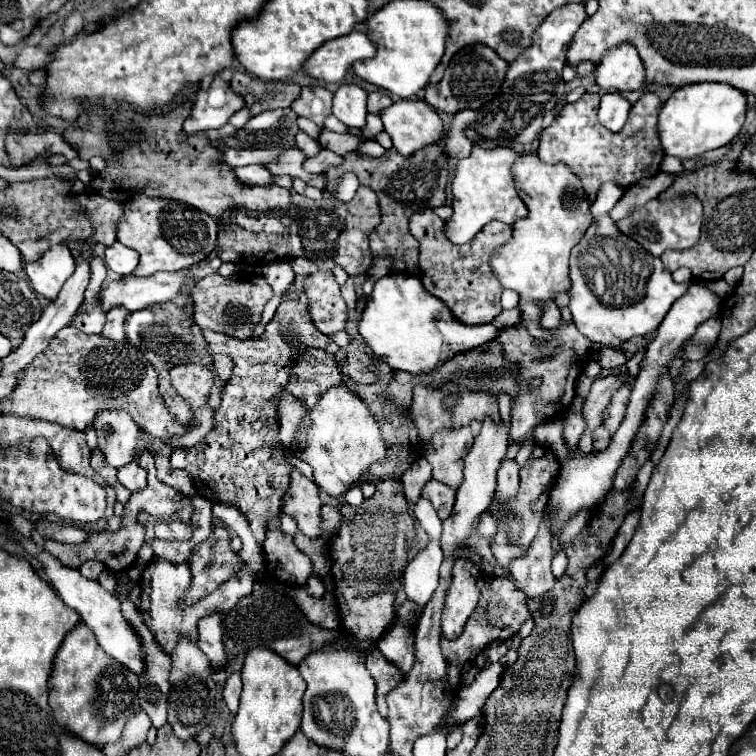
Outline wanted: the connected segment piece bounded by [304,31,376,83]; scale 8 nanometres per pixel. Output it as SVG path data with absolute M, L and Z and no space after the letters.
M352 31L342 39L330 39L320 45L304 63L304 71L318 81L336 83L342 81L354 61L374 57L374 49L374 43L364 33Z

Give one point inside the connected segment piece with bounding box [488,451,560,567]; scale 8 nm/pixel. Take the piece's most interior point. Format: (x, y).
(518, 519)

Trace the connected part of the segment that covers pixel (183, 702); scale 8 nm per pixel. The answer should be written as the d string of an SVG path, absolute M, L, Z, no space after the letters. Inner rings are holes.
M178 637L176 647L170 651L170 695L168 695L168 723L172 725L176 737L190 739L214 721L214 695L216 685L212 681L212 667L200 647L188 637Z

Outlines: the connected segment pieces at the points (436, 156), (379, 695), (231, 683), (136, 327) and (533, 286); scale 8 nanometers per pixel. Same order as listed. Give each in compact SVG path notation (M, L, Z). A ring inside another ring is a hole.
M428 145L416 151L410 157L404 157L396 153L394 149L388 149L384 157L374 159L368 155L360 153L346 153L344 163L326 169L322 175L326 177L326 191L332 191L342 177L342 173L352 171L358 175L362 185L368 185L376 191L380 199L380 209L382 209L382 223L372 231L370 235L370 249L372 255L392 255L396 259L396 269L400 273L412 273L412 267L416 267L418 261L418 241L410 235L408 229L408 219L414 211L422 207L434 207L434 197L436 205L444 205L446 201L446 181L448 181L448 161L440 145Z
M374 647L372 651L366 653L366 667L370 671L370 675L374 677L376 681L376 705L378 705L378 713L382 717L388 715L388 705L386 705L386 695L388 691L392 691L392 687L396 687L402 679L404 679L404 673L394 665L390 663L378 647Z
M232 673L224 685L224 701L228 705L228 709L232 711L232 715L236 715L238 711L238 703L240 703L240 693L242 693L242 681L238 673Z
M156 303L142 311L134 311L126 317L126 337L132 345L138 345L138 349L142 349L142 353L154 363L154 369L158 373L158 383L160 383L160 395L162 395L168 411L176 417L178 423L188 425L192 421L192 411L188 411L188 403L184 403L184 399L180 399L180 395L172 391L170 381L168 381L168 371L176 363L202 363L210 369L214 367L212 355L206 349L204 337L200 335L200 327L194 323L194 319L190 315L184 313L184 309L180 309L172 303ZM146 337L152 339L152 349L142 347L142 345L146 345L142 339L146 339Z
M536 151L516 159L512 175L516 191L528 209L528 217L526 221L516 221L512 225L510 241L492 253L490 267L506 289L520 293L522 325L526 325L536 339L548 339L546 329L540 325L542 303L546 299L554 299L558 291L570 291L568 257L572 247L580 243L592 223L590 201L580 179L568 169L568 165L548 165L540 161Z

